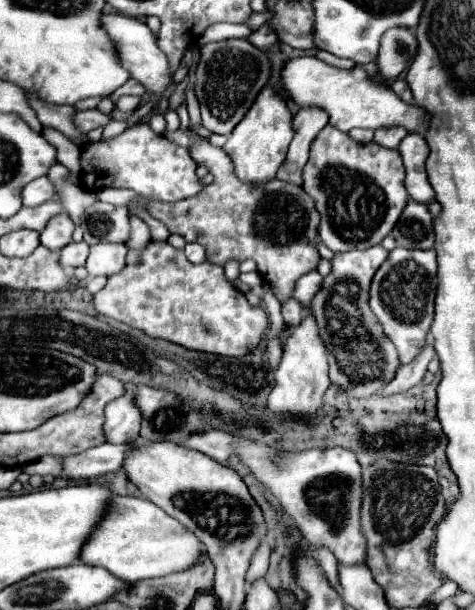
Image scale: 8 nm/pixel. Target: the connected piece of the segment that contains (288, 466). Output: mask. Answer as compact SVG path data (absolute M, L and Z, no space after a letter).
M206 430L200 434L192 434L186 444L194 450L200 450L208 454L210 458L224 462L230 454L238 454L256 474L256 478L274 494L274 498L280 502L284 514L302 530L302 536L314 544L314 546L328 546L336 560L342 564L362 564L366 560L366 538L360 530L360 502L362 502L362 466L358 464L354 452L344 448L326 448L326 450L304 450L304 452L276 452L270 446L262 446L256 442L246 442L240 438L234 438L222 430Z

